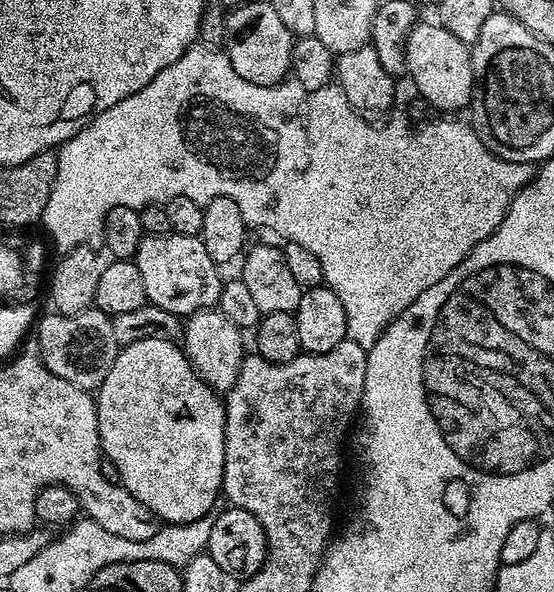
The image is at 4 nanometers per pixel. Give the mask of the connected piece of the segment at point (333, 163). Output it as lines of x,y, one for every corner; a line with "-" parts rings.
192,47
185,55
181,55
181,59
177,59
177,63
165,67
161,75
141,87
141,91
129,95
129,99
121,99
121,103
109,107
104,113
97,114
73,139
58,146
57,179
53,183
53,195
49,195
49,203
45,203
41,225
47,228
47,233
51,236
50,244
55,244
59,248
58,252
65,254
82,245
98,246
103,239
105,215
113,211
113,207
124,205
140,210
144,205
166,203
177,195
185,195
185,199
200,203
211,201
217,196
227,196
241,209
241,216
247,227
252,230
268,229
269,232
283,237
284,242
292,241
317,255
327,288
335,292
337,299
341,299
341,307
345,307
348,338
361,343
363,349
369,350
373,343
377,343
388,325
411,305
417,295
445,279
449,271
453,271
486,237
497,231
497,227
505,219
511,201
530,183
537,172
532,162
506,161
490,153
466,120
463,122
435,119
416,127
406,116
394,117
382,123
365,120
349,103
349,99
345,99
338,87
309,91
294,79
280,81
277,85
249,83
241,79
237,71
233,71
226,52
218,48

